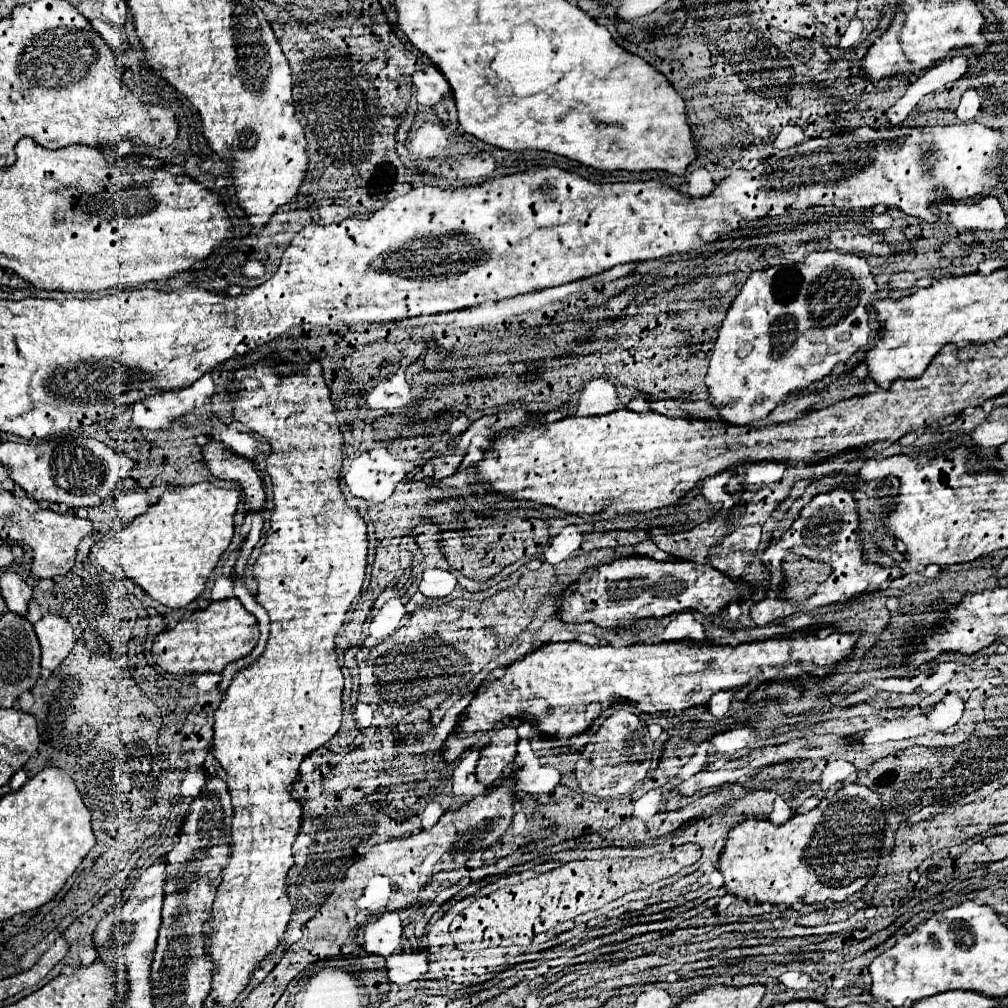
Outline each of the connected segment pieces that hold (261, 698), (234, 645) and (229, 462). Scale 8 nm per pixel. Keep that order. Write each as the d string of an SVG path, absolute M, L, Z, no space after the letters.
M257 361L251 363L247 367L241 367L235 373L235 379L229 385L229 391L235 397L235 405L233 405L233 415L237 421L241 421L243 425L247 425L251 431L259 433L261 437L265 437L265 441L271 445L271 455L267 457L267 471L271 475L273 481L273 513L271 513L271 529L267 533L267 543L261 549L261 555L255 563L255 579L259 583L259 591L257 591L257 601L261 603L261 607L269 613L271 619L271 631L269 631L269 639L265 645L263 655L251 663L249 667L243 667L241 671L237 671L231 679L229 689L225 691L225 697L221 701L221 705L215 711L215 725L213 725L213 751L215 751L215 759L219 761L219 765L223 767L223 771L227 773L227 787L229 787L229 795L231 795L231 803L233 803L233 823L231 823L231 857L227 861L227 865L223 867L221 873L221 883L217 887L217 895L211 907L211 919L207 919L207 923L203 923L203 937L205 937L205 953L209 955L211 963L215 965L213 969L213 999L217 1005L231 1005L241 993L243 989L249 985L249 979L253 975L253 969L269 955L277 949L285 927L293 915L293 905L287 897L287 871L293 865L293 841L301 829L301 819L303 819L303 803L299 799L293 799L293 785L295 779L299 775L299 765L301 761L315 751L317 747L325 745L337 731L341 725L341 691L343 691L343 675L341 669L337 665L337 653L335 653L335 635L339 633L339 627L345 621L345 613L349 611L355 595L359 595L363 579L365 579L365 567L367 567L367 525L361 519L359 511L355 507L349 507L341 487L339 487L339 475L341 475L341 455L343 455L343 435L339 429L339 423L335 419L335 409L331 405L331 397L329 397L329 389L323 381L323 371L321 365L317 361L313 361L305 371L293 373L289 377L281 377L275 373L273 363L271 361Z
M237 597L211 601L207 609L191 613L191 617L181 619L173 629L161 631L153 641L155 663L175 675L185 673L221 673L227 663L233 663L247 655L259 639L257 619L241 605Z
M209 441L203 447L205 465L219 479L233 479L245 489L245 509L259 513L265 507L265 487L259 471L251 461L227 451L219 441Z

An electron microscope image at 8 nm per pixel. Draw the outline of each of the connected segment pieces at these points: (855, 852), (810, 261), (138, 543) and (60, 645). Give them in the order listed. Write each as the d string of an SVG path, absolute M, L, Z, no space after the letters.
M845 785L835 795L821 799L815 809L793 815L783 825L775 825L769 819L747 819L729 831L725 849L719 857L719 871L725 877L725 889L745 901L769 901L773 905L785 903L789 907L795 903L823 903L825 899L845 901L861 891L875 875L881 861L885 825L887 817L881 795L863 785Z
M821 251L811 253L801 263L773 265L753 271L731 303L727 317L719 329L715 349L711 355L705 385L719 417L733 425L764 419L791 391L805 389L813 381L829 375L837 363L849 361L853 353L867 347L869 305L877 291L877 283L863 257L855 253Z
M209 481L197 483L197 485L177 485L167 487L167 491L159 497L157 503L149 505L147 513L137 515L123 533L113 535L105 543L105 551L113 565L119 565L125 573L125 577L139 583L143 591L147 591L155 601L159 601L165 607L179 609L189 605L193 599L199 597L199 593L205 587L205 579L215 569L221 553L227 549L227 545L233 539L233 515L239 503L239 491L237 489L221 489Z
M47 613L35 623L35 633L41 643L41 665L53 671L73 649L73 627L65 617Z

